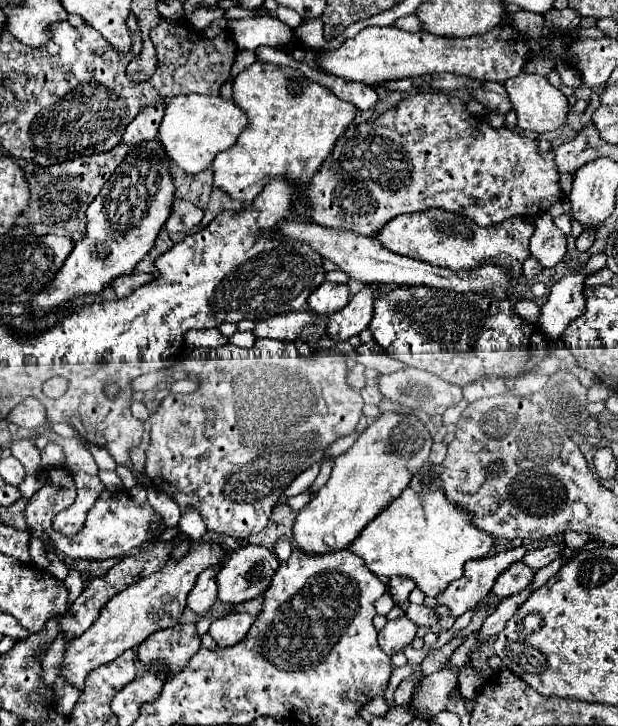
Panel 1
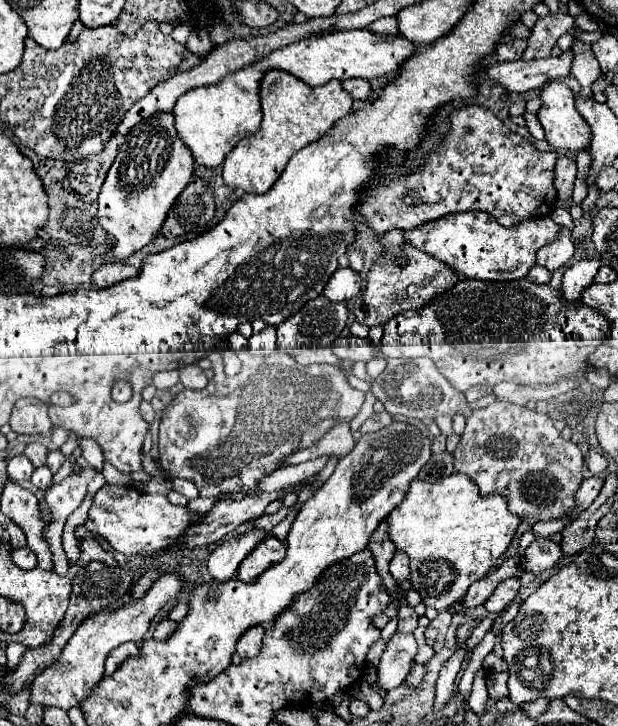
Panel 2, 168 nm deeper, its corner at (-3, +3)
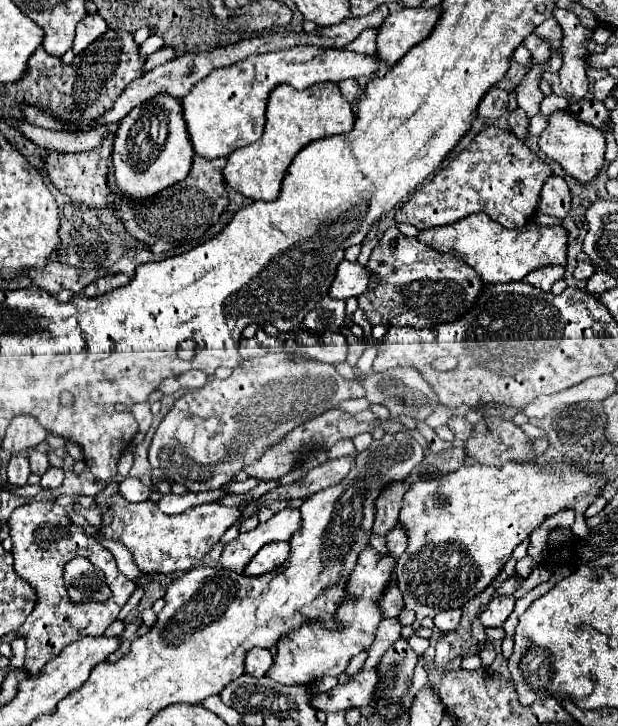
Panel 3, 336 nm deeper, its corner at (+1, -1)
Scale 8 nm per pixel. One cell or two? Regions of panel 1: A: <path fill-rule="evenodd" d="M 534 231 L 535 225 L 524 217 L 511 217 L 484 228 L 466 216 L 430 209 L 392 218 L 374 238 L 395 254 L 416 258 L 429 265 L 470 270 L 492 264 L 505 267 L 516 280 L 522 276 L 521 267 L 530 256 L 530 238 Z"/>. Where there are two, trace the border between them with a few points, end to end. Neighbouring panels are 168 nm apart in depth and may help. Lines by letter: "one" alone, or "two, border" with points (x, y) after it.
A: one

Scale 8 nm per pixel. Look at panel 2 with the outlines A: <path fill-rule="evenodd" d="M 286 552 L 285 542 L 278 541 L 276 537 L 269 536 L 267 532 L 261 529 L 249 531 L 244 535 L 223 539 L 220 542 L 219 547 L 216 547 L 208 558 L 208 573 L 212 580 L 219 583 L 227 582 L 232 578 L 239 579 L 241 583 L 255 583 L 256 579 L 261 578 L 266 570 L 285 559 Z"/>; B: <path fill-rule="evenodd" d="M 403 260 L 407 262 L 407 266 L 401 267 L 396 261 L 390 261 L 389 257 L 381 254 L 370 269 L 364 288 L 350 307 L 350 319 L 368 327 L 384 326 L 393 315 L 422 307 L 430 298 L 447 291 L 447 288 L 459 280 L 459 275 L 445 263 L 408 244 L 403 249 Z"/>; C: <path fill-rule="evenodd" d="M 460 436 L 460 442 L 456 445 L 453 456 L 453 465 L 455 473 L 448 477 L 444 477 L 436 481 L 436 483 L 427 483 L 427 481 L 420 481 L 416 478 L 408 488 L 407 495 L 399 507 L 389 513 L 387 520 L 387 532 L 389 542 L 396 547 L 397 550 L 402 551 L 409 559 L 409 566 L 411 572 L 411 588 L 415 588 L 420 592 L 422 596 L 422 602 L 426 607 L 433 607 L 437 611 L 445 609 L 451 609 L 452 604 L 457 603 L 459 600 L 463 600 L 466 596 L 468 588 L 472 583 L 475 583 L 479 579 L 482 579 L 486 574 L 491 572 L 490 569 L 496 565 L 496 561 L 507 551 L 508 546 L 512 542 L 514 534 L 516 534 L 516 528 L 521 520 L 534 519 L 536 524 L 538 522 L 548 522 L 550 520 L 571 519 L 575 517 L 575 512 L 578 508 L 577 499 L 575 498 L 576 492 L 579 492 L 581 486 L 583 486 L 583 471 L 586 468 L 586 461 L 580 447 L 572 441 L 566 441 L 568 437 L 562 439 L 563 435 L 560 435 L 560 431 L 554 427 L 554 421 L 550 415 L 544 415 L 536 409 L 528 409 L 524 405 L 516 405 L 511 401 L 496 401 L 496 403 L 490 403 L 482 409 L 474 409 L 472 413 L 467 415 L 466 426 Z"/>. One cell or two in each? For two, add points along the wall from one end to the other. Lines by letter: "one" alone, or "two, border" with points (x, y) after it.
A: two, border (268, 535), (239, 563), (234, 575), (235, 577)
B: one
C: two, border (455, 473), (465, 474), (477, 487), (481, 495), (502, 495), (507, 508), (521, 519)

